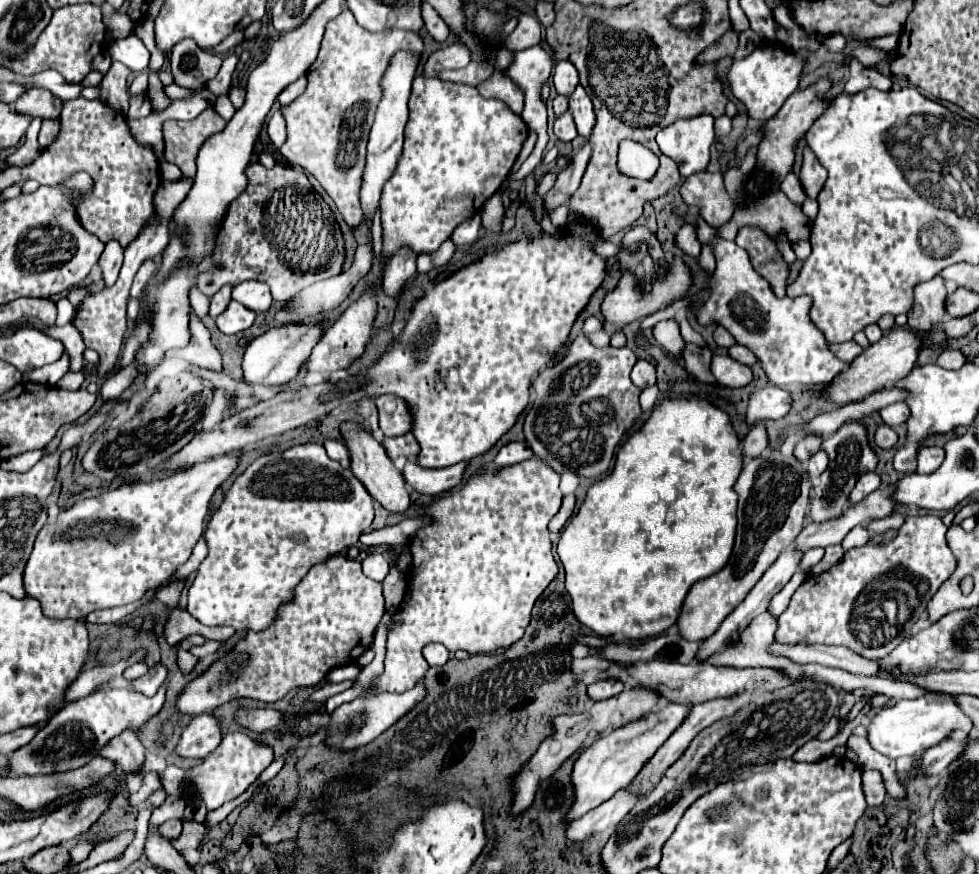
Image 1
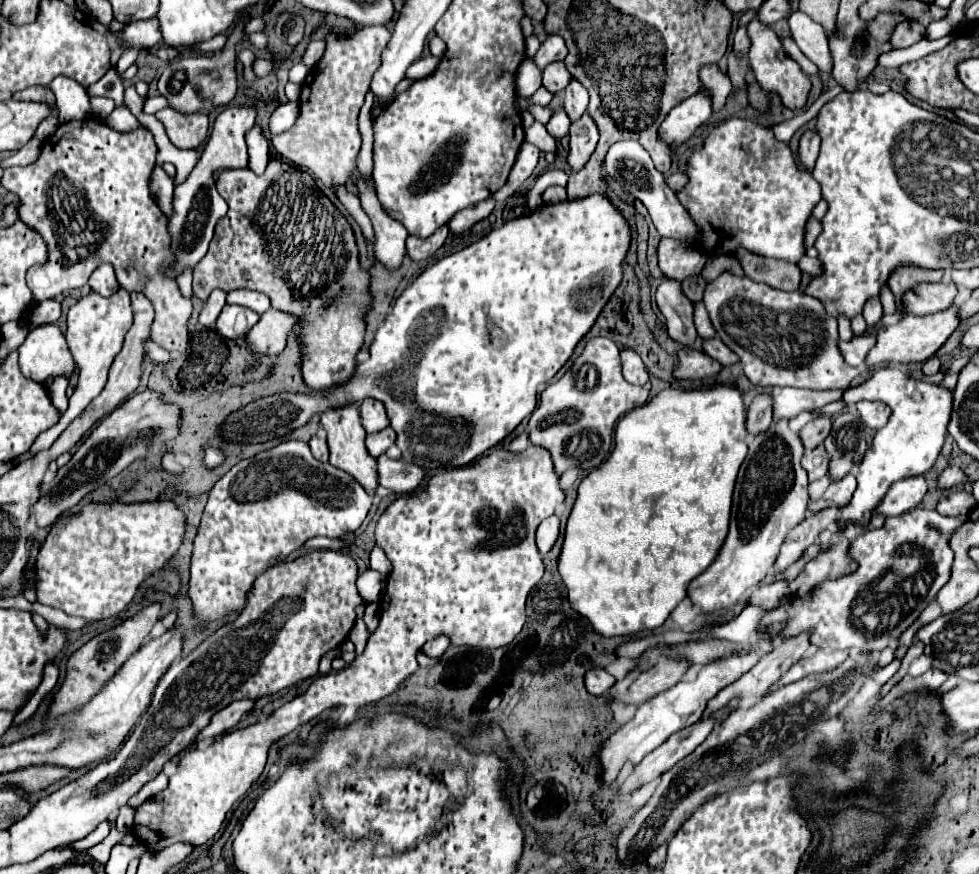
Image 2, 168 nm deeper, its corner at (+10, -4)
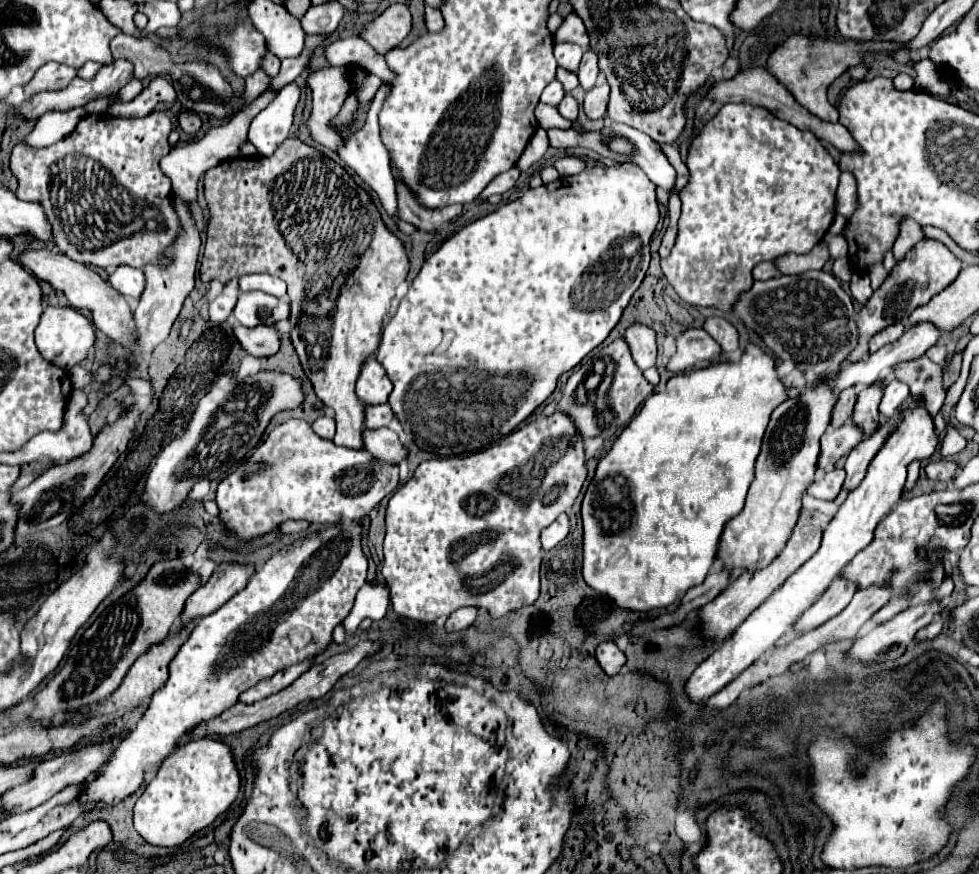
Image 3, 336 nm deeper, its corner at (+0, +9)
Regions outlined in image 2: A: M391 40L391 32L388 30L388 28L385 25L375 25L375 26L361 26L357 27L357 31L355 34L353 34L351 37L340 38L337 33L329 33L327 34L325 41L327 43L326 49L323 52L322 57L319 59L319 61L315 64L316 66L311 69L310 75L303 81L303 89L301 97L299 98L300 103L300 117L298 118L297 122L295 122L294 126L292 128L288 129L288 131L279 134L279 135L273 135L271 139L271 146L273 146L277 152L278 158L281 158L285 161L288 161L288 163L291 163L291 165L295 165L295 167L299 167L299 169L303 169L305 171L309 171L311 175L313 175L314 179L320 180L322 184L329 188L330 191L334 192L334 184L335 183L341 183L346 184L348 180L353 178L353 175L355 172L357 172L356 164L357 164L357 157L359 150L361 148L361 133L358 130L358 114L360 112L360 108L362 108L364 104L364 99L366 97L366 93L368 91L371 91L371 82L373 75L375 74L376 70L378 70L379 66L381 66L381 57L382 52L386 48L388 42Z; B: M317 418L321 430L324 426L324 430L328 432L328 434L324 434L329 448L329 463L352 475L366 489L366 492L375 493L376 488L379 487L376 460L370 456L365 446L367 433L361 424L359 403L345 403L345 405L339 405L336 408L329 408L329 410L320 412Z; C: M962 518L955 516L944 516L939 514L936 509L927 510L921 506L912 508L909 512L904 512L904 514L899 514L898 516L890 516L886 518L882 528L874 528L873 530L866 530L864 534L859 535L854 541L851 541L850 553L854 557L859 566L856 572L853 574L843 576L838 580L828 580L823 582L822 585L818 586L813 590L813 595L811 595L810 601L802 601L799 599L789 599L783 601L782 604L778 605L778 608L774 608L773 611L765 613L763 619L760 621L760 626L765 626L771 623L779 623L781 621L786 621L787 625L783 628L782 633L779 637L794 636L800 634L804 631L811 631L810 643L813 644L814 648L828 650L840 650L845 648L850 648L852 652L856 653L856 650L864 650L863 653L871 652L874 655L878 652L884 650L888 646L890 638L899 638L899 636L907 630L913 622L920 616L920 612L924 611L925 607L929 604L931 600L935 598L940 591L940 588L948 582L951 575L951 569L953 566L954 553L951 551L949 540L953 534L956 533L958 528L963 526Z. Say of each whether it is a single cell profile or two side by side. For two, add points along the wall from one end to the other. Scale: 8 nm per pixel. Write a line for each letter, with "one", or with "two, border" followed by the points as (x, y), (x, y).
A: one
B: one
C: one

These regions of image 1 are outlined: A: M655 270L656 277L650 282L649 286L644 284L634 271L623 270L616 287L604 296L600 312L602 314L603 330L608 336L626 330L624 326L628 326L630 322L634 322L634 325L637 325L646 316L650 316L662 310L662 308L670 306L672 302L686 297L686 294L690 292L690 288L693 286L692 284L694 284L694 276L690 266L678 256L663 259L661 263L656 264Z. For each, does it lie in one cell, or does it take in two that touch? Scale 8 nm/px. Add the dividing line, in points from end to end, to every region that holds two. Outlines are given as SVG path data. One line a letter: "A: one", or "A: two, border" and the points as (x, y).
A: one

